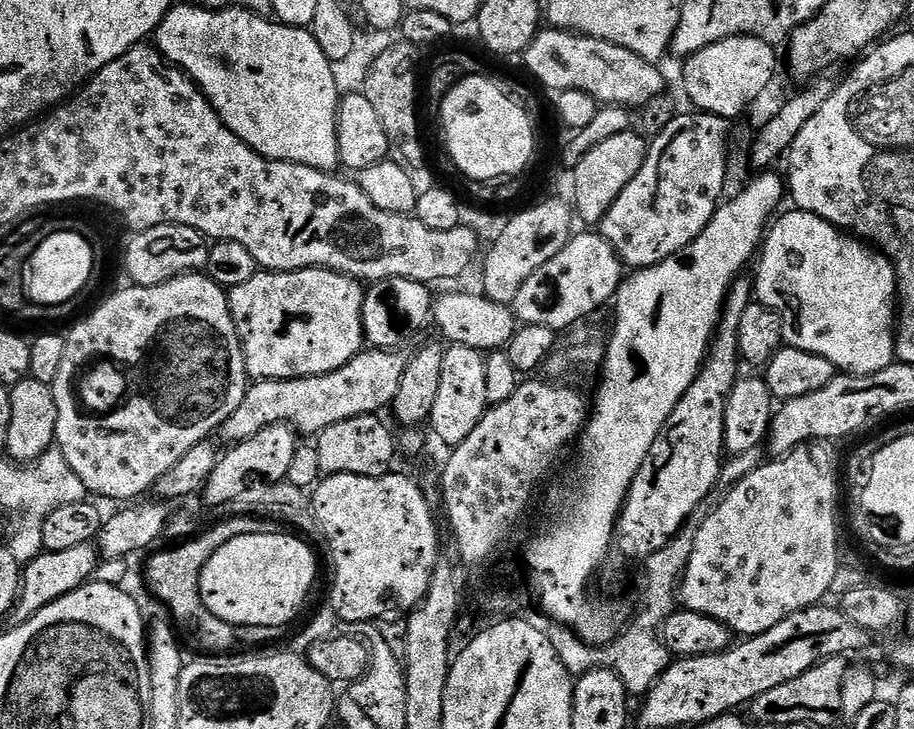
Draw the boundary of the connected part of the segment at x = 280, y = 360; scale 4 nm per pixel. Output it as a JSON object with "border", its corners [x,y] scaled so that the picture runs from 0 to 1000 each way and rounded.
{"border":[[[328,368],[324,373],[295,373],[292,370],[281,372],[269,387],[256,392],[249,401],[249,418],[252,431],[258,443],[258,451],[263,460],[263,473],[267,476],[267,495],[272,517],[281,521],[325,521],[332,516],[351,516],[358,510],[370,508],[379,502],[392,484],[399,481],[400,462],[398,443],[396,442],[396,420],[398,418],[399,391],[386,379],[375,379],[372,373],[362,373],[359,368]]]}

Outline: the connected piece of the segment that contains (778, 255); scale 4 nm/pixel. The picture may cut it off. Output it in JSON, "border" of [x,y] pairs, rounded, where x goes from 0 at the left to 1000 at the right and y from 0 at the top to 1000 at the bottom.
{"border":[[[865,289],[844,303],[830,342],[832,374],[825,379],[825,401],[830,416],[853,432],[861,476],[895,486],[923,513],[955,516],[969,508],[980,494],[982,388],[979,362],[966,344],[914,313],[908,305],[885,291]]]}

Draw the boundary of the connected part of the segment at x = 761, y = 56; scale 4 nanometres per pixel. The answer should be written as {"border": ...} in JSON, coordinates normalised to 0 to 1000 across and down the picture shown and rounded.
{"border":[[[800,49],[781,63],[767,66],[760,75],[747,84],[748,121],[757,136],[756,147],[767,155],[793,162],[812,158],[844,118],[845,103],[849,99],[849,71],[846,62],[830,55],[828,49]]]}

